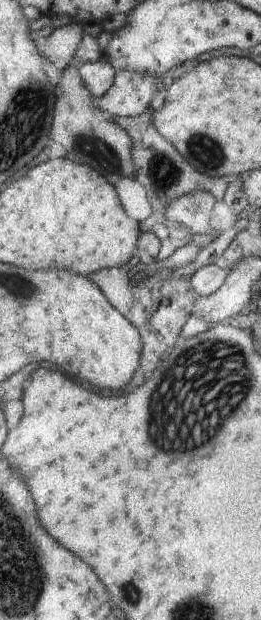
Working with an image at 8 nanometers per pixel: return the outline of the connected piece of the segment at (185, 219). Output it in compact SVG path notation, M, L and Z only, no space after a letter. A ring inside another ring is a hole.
M194 192L176 198L168 208L168 219L184 224L194 234L215 234L210 226L215 198L210 192Z

